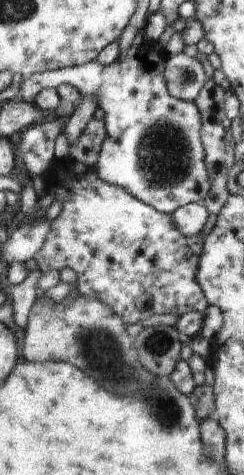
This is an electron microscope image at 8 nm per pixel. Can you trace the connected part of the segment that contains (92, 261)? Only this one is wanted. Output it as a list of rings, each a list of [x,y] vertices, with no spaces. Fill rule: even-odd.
[[[53,159],[46,167],[44,175],[41,176],[47,187],[46,193],[53,191],[54,199],[61,203],[61,212],[50,221],[50,230],[45,236],[42,248],[33,257],[43,274],[51,269],[73,269],[78,277],[78,293],[108,305],[122,317],[127,326],[139,323],[138,321],[147,319],[154,313],[172,313],[177,317],[189,312],[205,313],[209,307],[208,301],[196,280],[206,238],[203,232],[193,237],[184,236],[176,229],[171,214],[161,213],[127,193],[126,189],[99,179],[93,168],[85,167],[85,172],[81,173],[81,167],[84,167],[82,163],[69,163],[65,169],[61,169],[61,163]],[[50,167],[57,167],[57,171],[48,170]],[[143,293],[151,296],[151,306],[140,311],[135,302]]]

